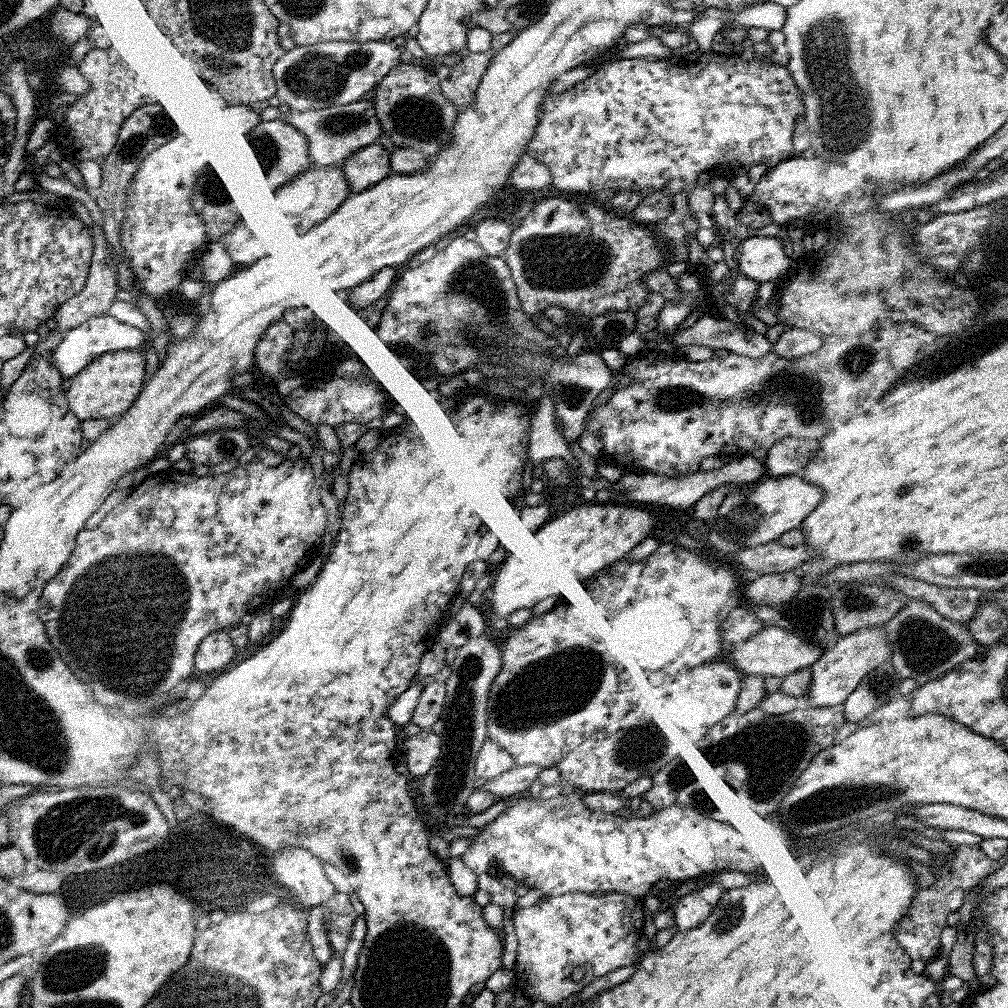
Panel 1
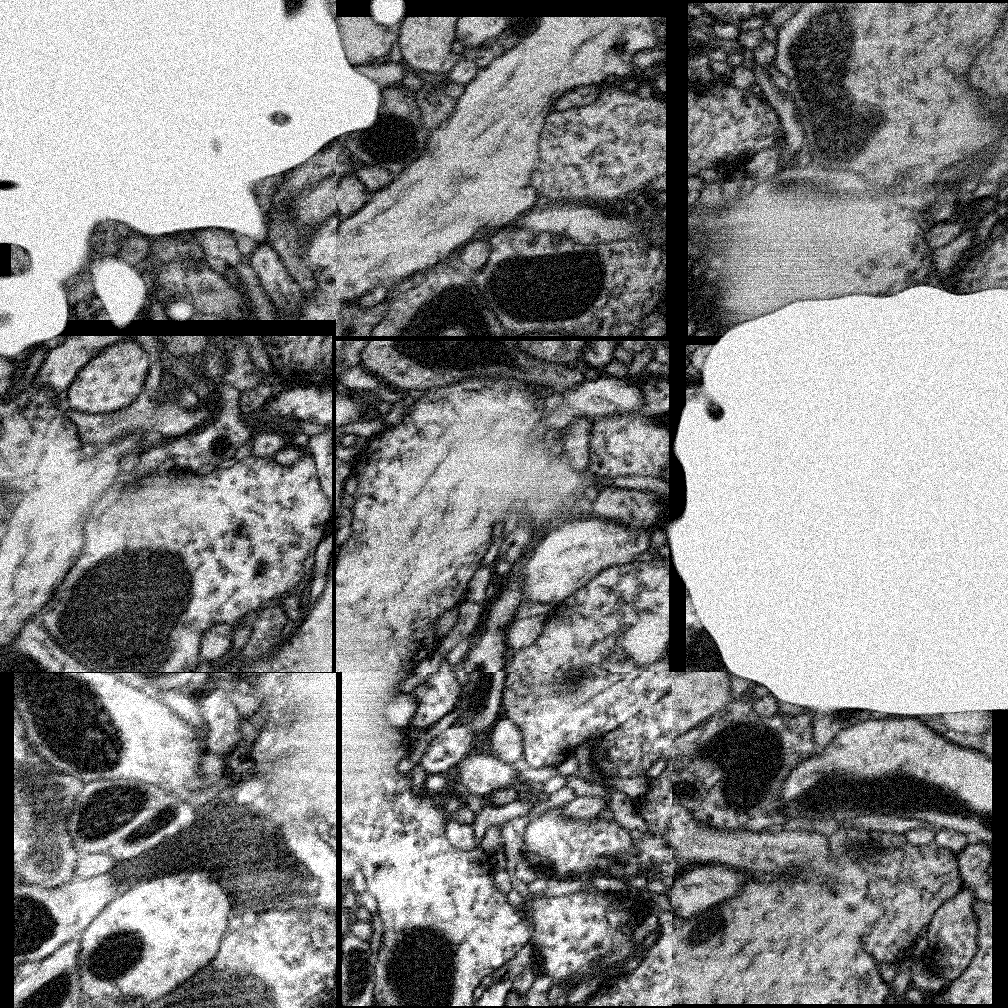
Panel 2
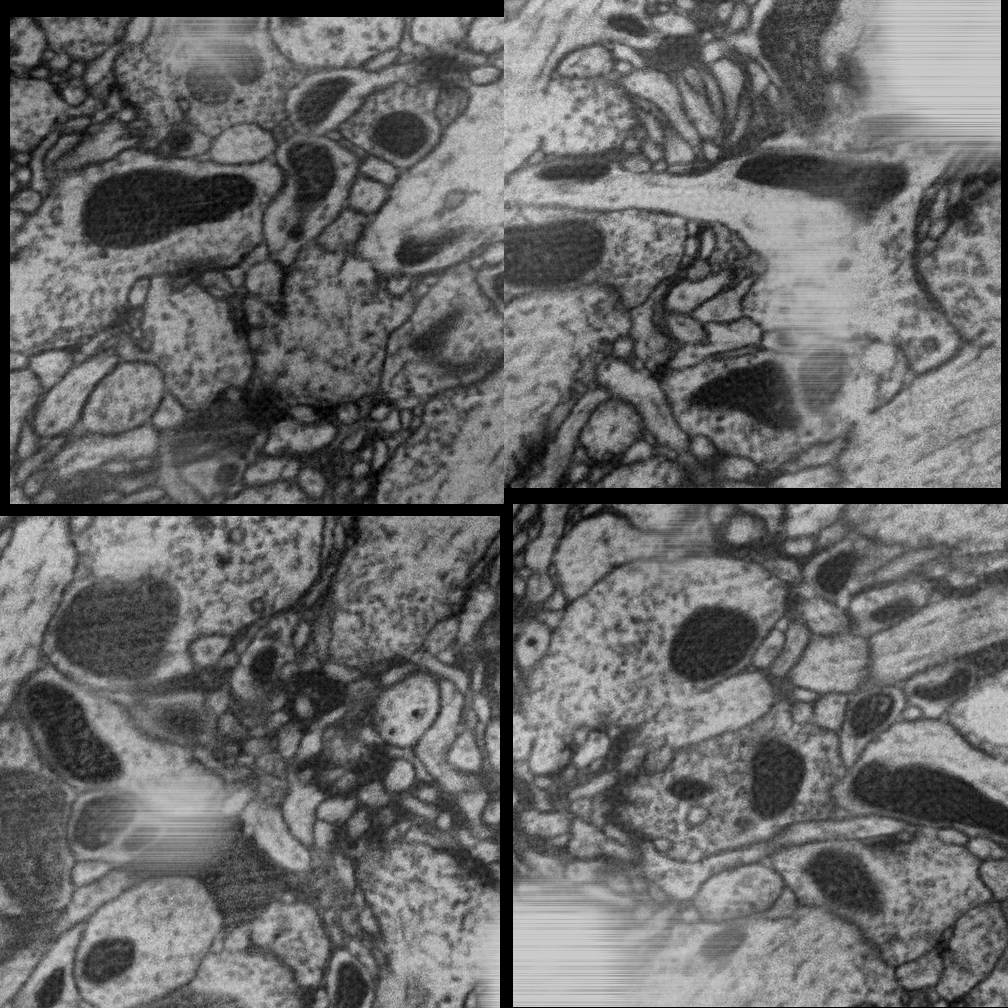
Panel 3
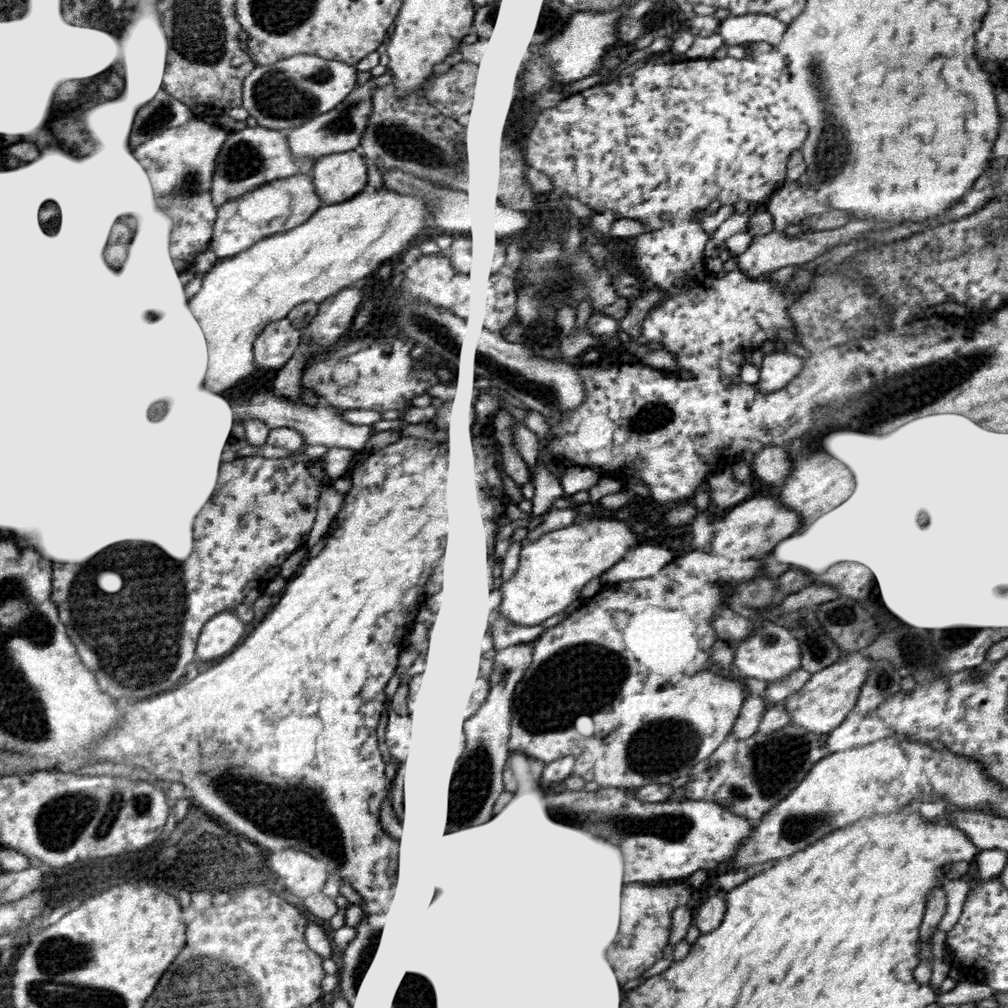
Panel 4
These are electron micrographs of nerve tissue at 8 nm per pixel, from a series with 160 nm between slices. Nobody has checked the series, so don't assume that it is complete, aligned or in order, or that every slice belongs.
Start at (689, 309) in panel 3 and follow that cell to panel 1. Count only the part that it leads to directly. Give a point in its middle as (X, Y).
(763, 262)

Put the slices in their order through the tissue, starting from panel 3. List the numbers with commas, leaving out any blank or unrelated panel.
3, 2, 1, 4

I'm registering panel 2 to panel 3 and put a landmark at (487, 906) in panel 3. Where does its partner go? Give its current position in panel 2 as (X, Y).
(497, 892)

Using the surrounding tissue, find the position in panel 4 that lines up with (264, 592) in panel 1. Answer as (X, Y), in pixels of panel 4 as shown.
(261, 580)

